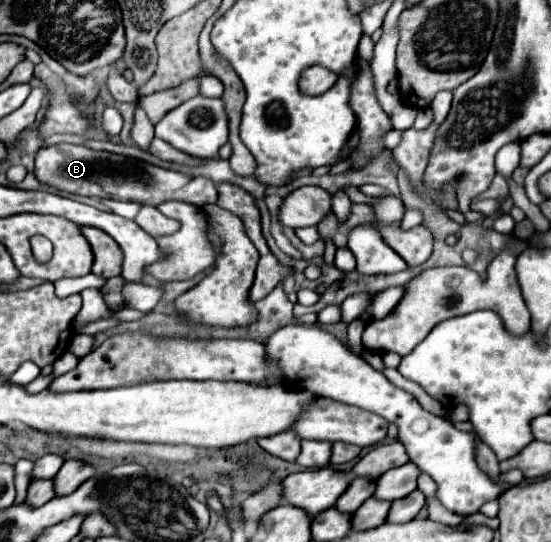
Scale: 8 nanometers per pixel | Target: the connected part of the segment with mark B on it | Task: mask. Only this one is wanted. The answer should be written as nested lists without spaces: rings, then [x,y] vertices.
[[[72,143],[42,147],[36,153],[34,175],[40,183],[46,183],[66,193],[100,197],[100,199],[116,199],[116,201],[132,201],[140,205],[156,207],[168,199],[176,199],[176,201],[190,203],[194,207],[204,207],[216,201],[216,185],[208,177],[190,177],[124,155],[94,151],[84,145],[72,145]]]

